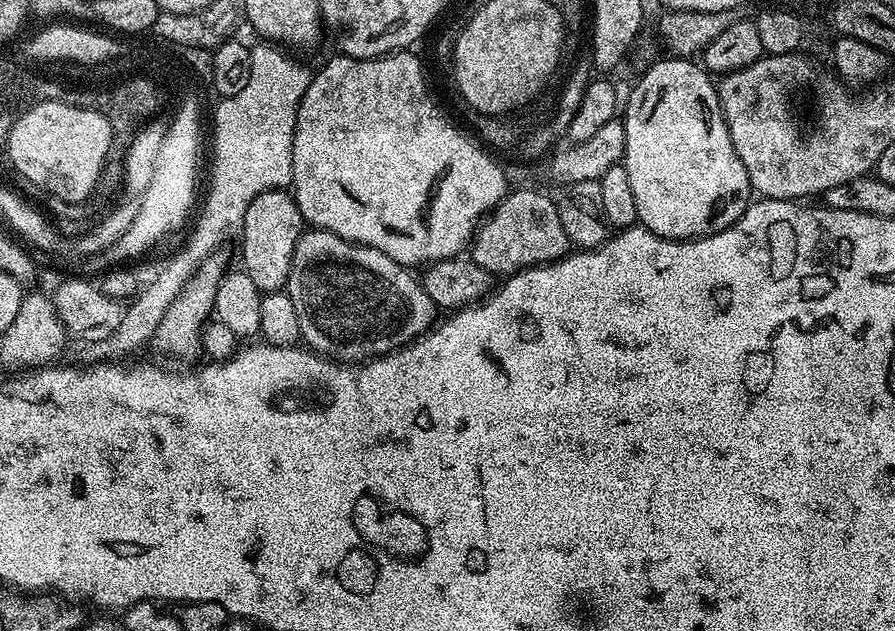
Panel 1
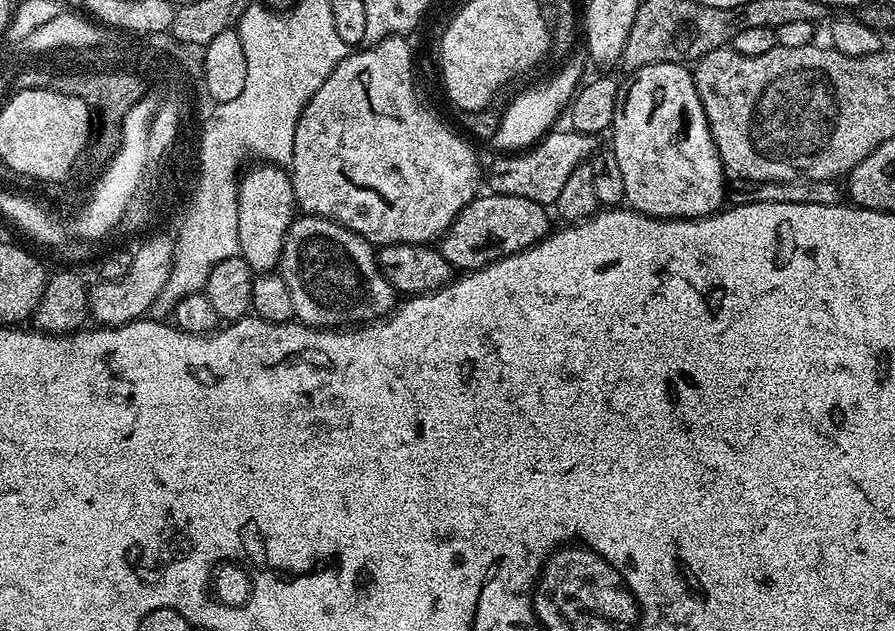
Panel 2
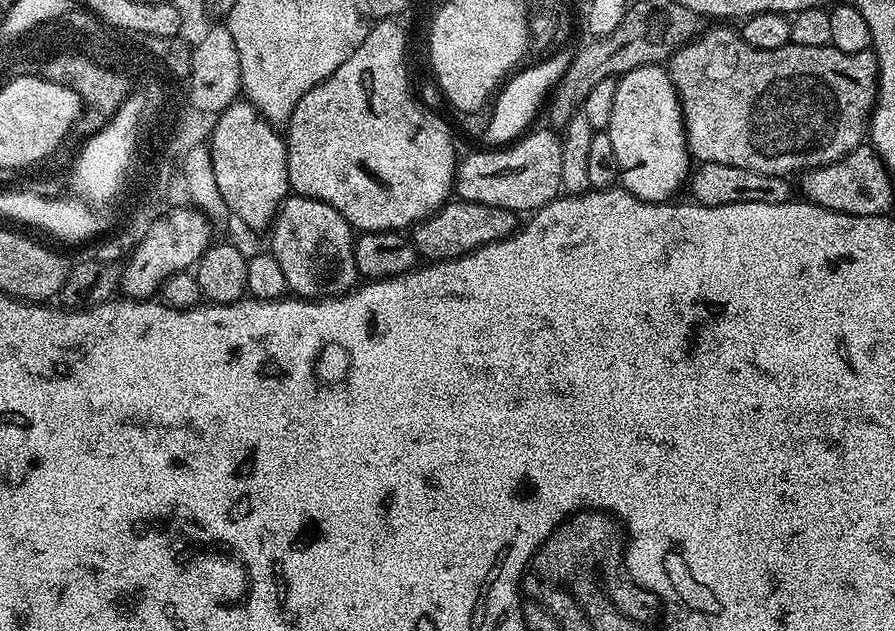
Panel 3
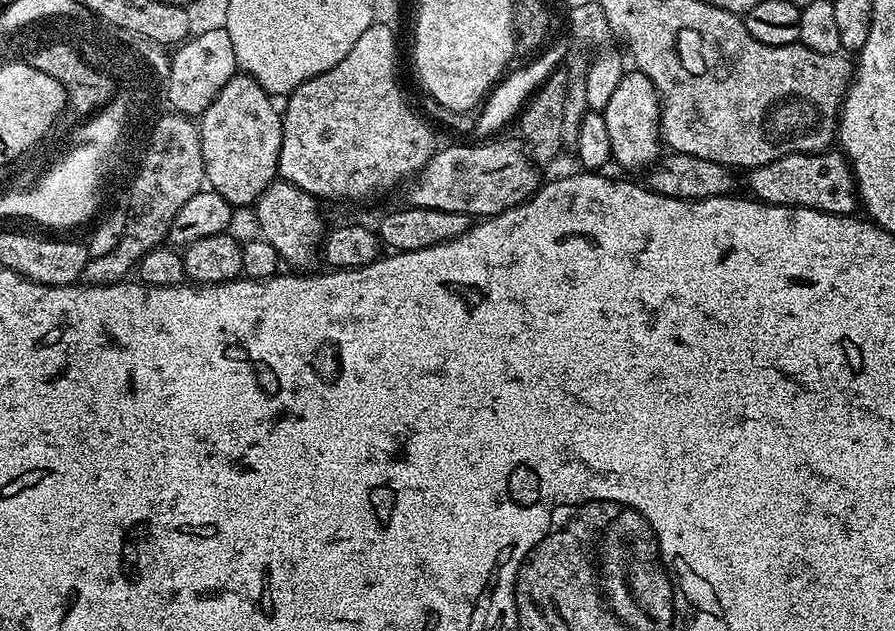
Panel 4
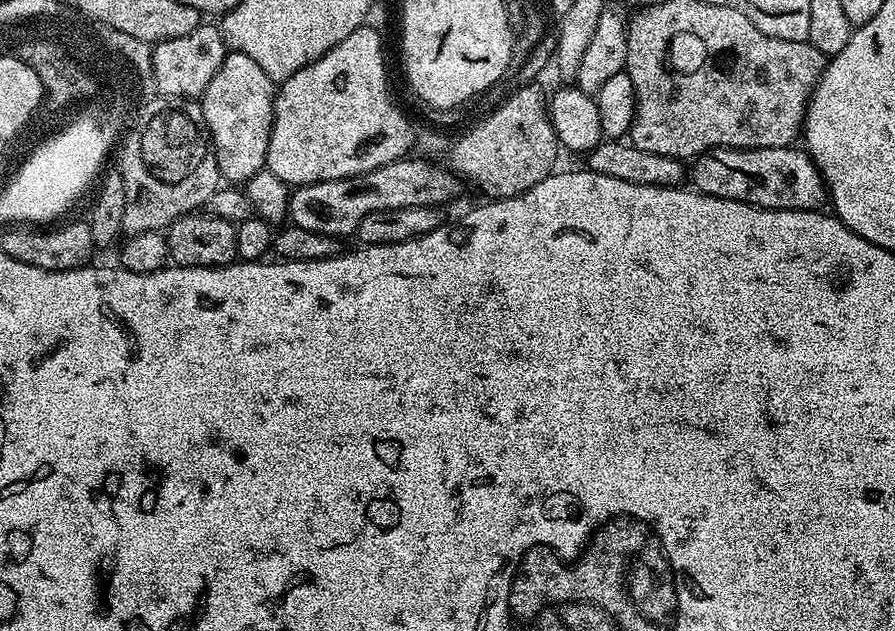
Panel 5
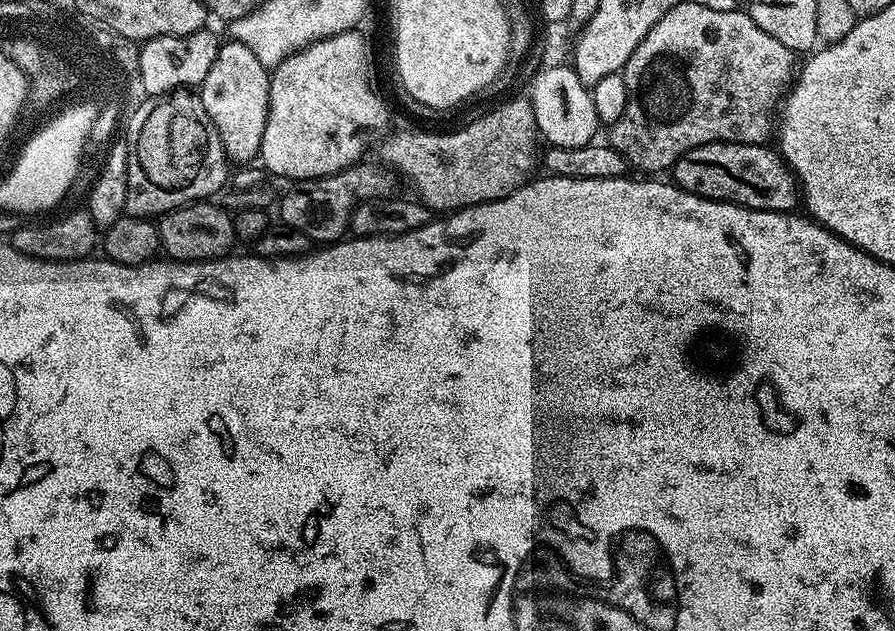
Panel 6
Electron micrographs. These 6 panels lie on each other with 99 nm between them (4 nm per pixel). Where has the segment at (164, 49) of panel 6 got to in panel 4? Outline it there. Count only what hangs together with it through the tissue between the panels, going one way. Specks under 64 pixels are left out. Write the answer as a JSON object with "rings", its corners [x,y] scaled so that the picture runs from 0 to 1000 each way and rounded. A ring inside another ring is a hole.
{"rings":[[[251,44],[221,54],[222,62],[200,82],[185,111],[188,120],[188,158],[191,170],[201,182],[221,187],[232,173],[235,162],[244,155],[248,136],[265,119],[266,103],[261,86],[261,71],[257,68],[257,54]]]}

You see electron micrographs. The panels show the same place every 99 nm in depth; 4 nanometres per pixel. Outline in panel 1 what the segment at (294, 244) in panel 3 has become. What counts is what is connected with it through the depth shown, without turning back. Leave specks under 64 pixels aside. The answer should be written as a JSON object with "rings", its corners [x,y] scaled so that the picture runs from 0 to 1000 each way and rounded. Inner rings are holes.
{"rings":[[[345,360],[328,390],[320,452],[324,479],[328,479],[333,498],[335,539],[347,556],[381,574],[418,571],[459,545],[463,529],[473,529],[488,512],[489,490],[468,442],[456,431],[459,429],[453,420],[440,415],[440,409],[427,403],[427,396],[392,387],[378,371]]]}

